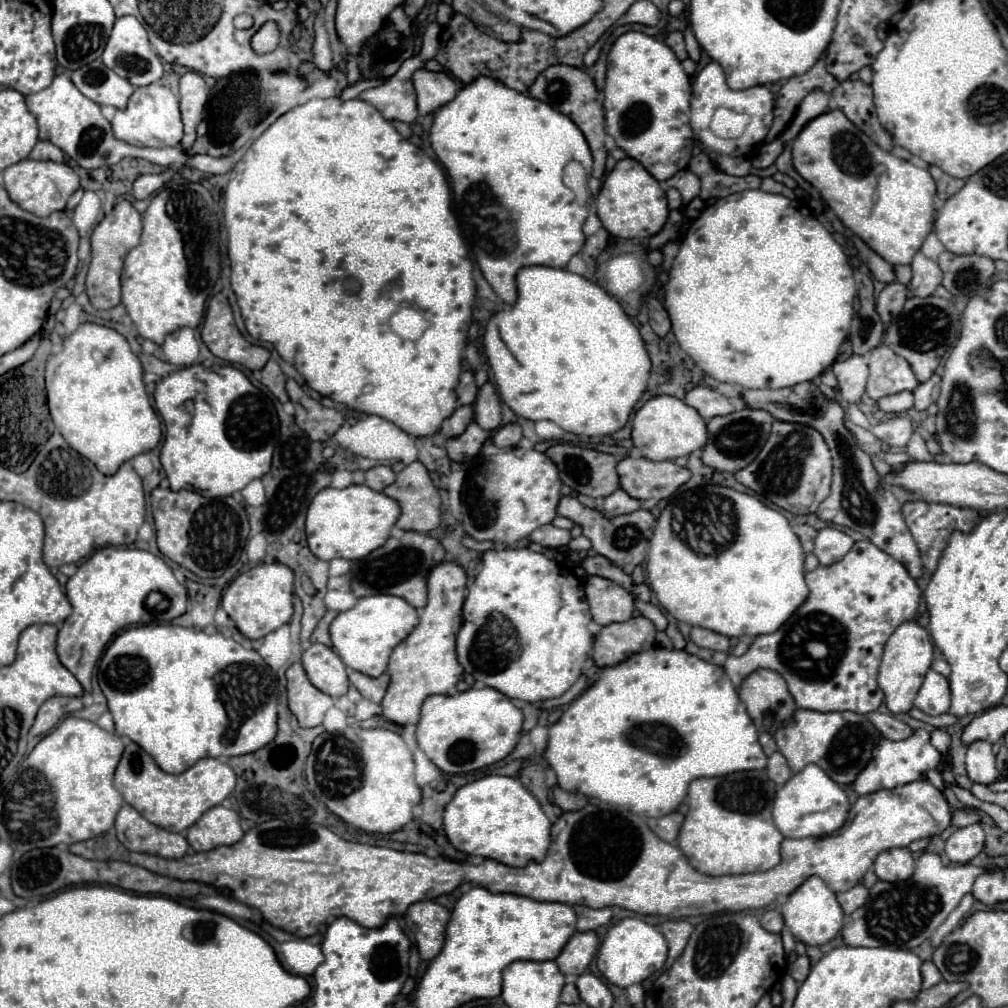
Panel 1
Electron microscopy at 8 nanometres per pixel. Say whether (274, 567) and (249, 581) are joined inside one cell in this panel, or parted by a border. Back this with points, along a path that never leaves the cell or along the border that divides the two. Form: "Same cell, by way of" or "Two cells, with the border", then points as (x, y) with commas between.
Same cell, by way of (263, 576)

